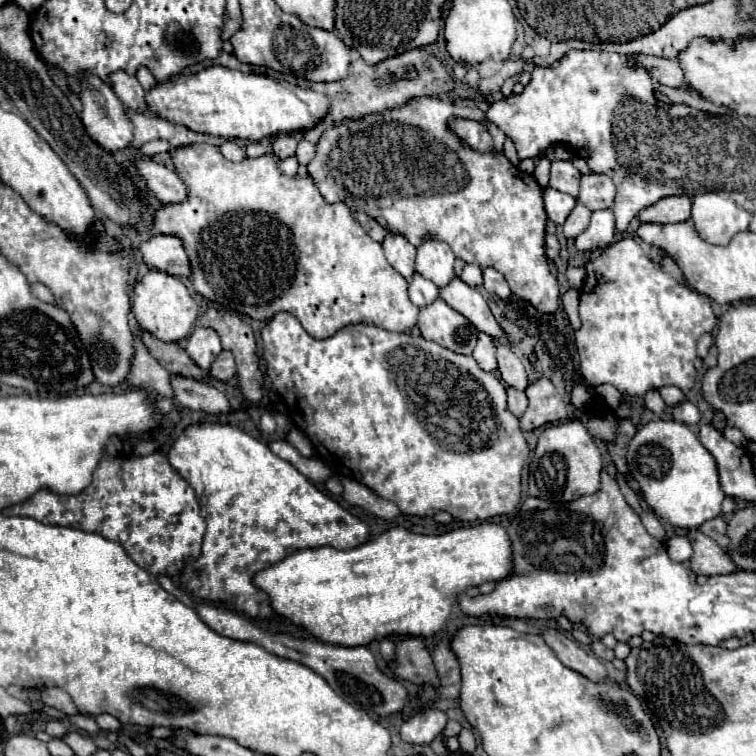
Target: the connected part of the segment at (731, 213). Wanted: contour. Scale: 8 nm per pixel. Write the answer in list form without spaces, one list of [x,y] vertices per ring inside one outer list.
[[[707,192],[693,198],[693,212],[689,220],[705,242],[727,246],[737,232],[747,230],[751,212],[737,206],[729,198]]]

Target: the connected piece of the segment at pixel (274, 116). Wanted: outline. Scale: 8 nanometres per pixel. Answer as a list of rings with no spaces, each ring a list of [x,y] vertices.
[[[211,66],[193,76],[175,76],[167,84],[157,84],[147,92],[149,110],[195,132],[223,138],[259,142],[275,134],[289,134],[317,126],[331,110],[331,100],[311,88],[289,82],[279,84],[263,74],[245,74],[223,66]]]

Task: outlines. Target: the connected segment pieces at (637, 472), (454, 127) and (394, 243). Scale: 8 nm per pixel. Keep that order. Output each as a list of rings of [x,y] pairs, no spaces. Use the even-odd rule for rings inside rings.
[[[653,420],[647,422],[637,430],[633,440],[627,446],[627,468],[629,474],[639,482],[641,492],[645,502],[653,508],[653,512],[673,524],[675,528],[691,530],[699,528],[703,522],[713,520],[721,514],[721,502],[725,498],[721,484],[719,484],[719,474],[717,474],[717,464],[715,458],[705,450],[705,446],[699,442],[699,438],[691,432],[691,428],[683,422],[677,420]]]
[[[451,118],[449,120],[449,130],[469,148],[477,152],[487,152],[489,146],[485,148],[485,142],[489,142],[489,132],[483,124],[467,118]],[[483,144],[483,146],[481,146]]]
[[[387,234],[385,240],[381,242],[385,256],[389,260],[389,264],[403,276],[403,278],[411,278],[415,272],[415,246],[411,246],[401,234]]]

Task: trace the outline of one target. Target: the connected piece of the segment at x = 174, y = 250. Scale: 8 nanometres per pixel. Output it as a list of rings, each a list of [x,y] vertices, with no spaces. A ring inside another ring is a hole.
[[[157,234],[145,240],[139,250],[149,266],[175,276],[191,276],[191,264],[181,238],[171,234]]]

